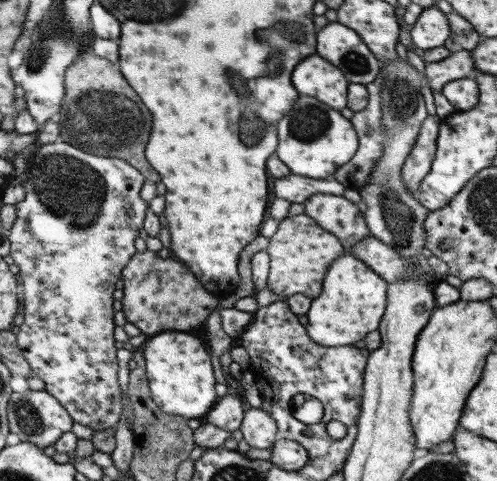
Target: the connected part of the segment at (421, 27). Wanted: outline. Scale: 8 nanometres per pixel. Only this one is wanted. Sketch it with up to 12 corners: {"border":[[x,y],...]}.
{"border":[[425,8],[411,26],[422,50],[444,46],[451,36],[448,17]]}

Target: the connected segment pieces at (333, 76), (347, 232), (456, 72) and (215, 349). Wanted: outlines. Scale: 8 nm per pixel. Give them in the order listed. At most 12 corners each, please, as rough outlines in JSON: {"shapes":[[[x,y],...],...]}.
{"shapes":[[[318,54],[294,68],[300,95],[347,108],[348,80]],[[314,194],[306,214],[345,249],[371,236],[358,206]],[[456,47],[425,63],[425,81],[440,93],[446,83],[472,77],[471,51]],[[218,308],[205,321],[217,383],[226,385],[219,360],[236,341],[224,332]]]}

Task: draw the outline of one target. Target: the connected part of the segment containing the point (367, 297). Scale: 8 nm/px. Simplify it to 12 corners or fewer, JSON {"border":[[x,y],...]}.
{"border":[[354,255],[336,258],[305,325],[322,346],[378,330],[388,283]]}

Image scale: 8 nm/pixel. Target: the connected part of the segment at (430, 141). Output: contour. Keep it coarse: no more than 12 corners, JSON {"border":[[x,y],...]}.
{"border":[[428,116],[404,164],[405,189],[419,194],[436,154],[441,120]]}

